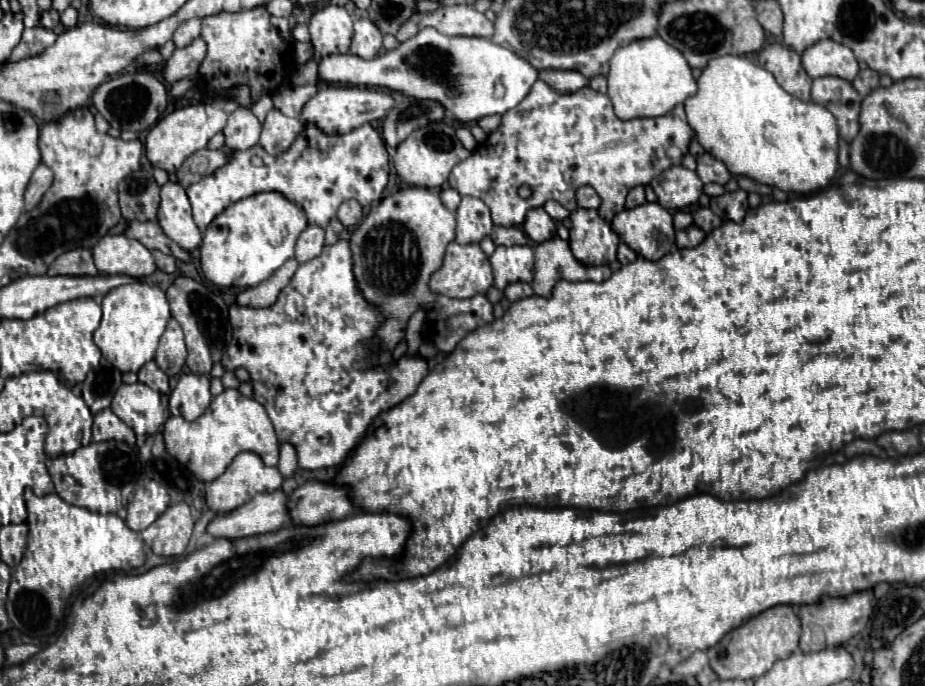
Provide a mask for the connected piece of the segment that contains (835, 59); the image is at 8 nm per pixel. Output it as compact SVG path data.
M824 39L808 47L802 53L802 63L812 79L834 75L846 81L854 81L860 69L852 51L840 43L832 43L832 39Z

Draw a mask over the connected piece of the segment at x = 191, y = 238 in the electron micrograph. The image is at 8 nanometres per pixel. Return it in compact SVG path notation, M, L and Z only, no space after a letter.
M168 181L162 187L160 197L162 201L158 209L158 223L164 229L164 233L186 251L196 249L202 241L202 233L192 219L190 201L184 187Z

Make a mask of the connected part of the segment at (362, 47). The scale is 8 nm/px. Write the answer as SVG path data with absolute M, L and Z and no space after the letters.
M370 19L354 21L354 37L350 53L360 55L362 59L372 59L382 49L382 33Z

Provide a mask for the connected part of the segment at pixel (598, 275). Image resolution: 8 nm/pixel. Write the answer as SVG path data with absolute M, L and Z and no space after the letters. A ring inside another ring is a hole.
M558 235L536 247L536 273L532 289L540 297L548 297L556 281L606 281L612 275L608 265L584 265L572 251L570 243Z

